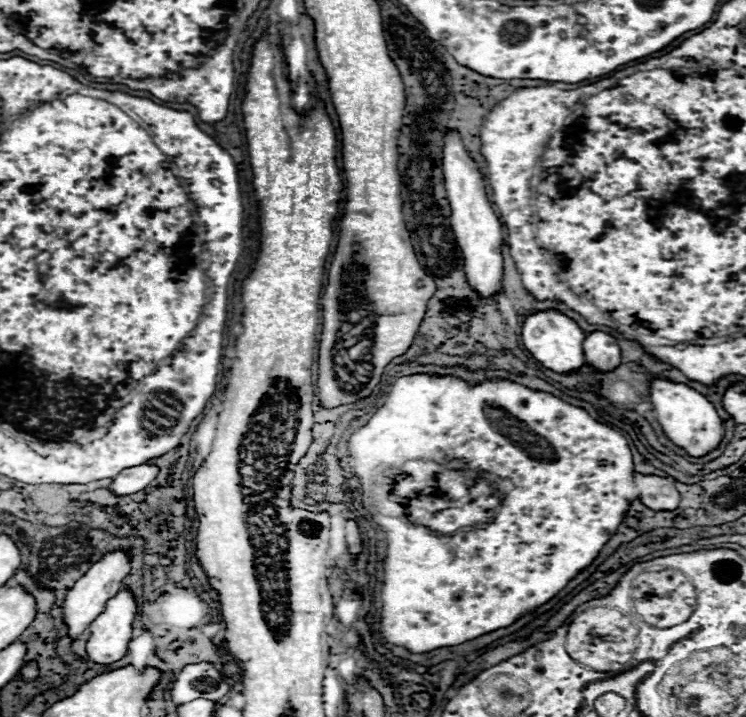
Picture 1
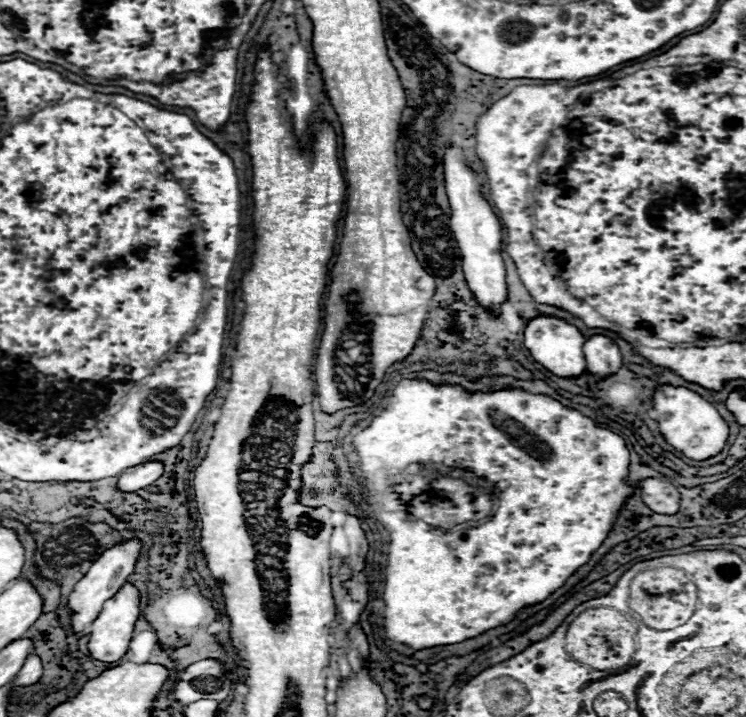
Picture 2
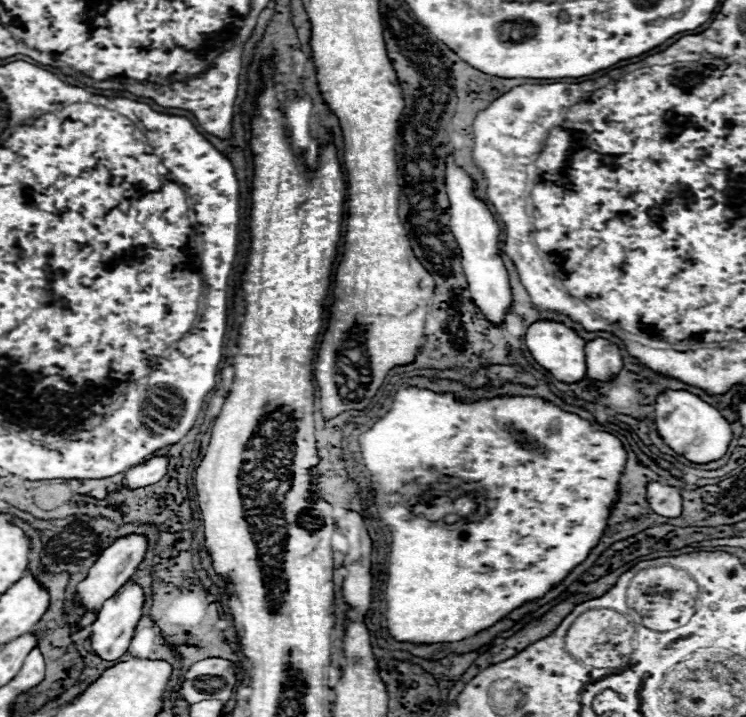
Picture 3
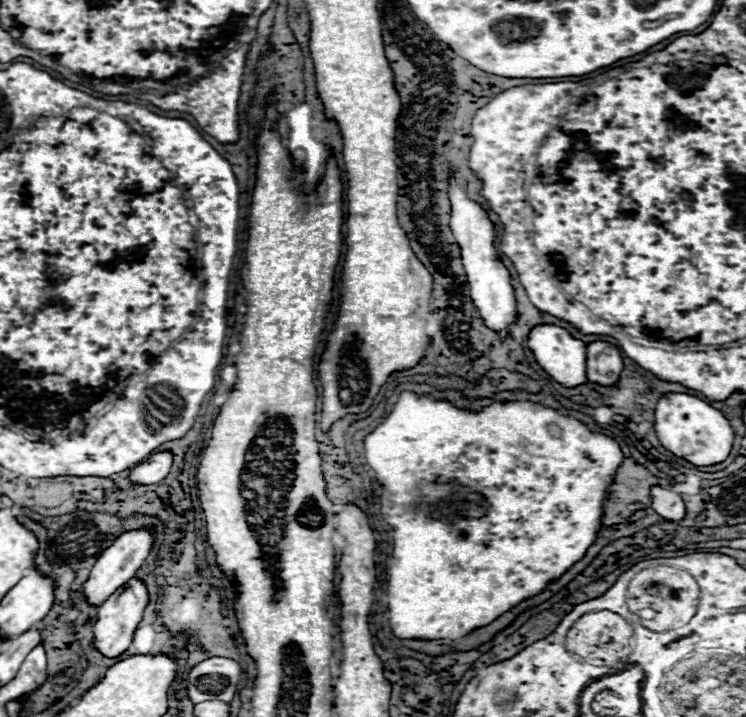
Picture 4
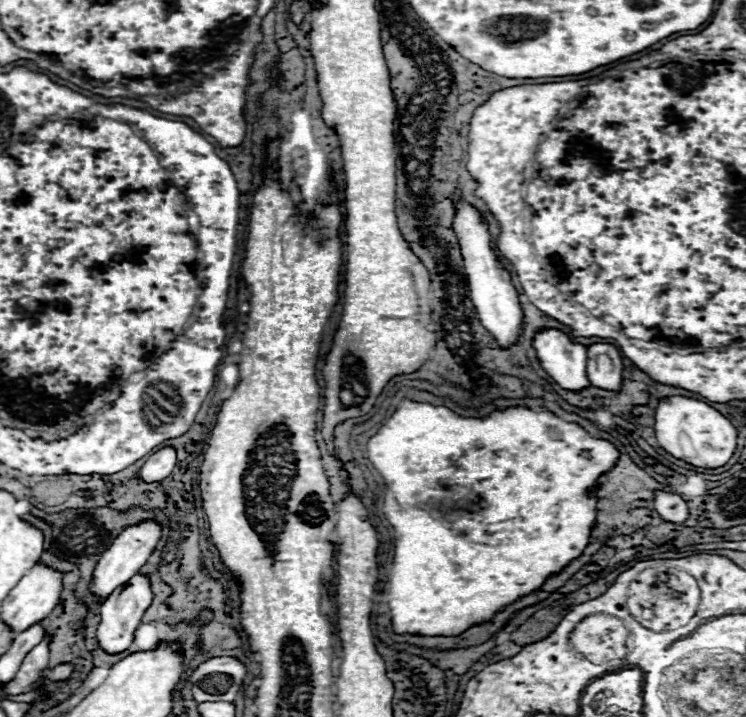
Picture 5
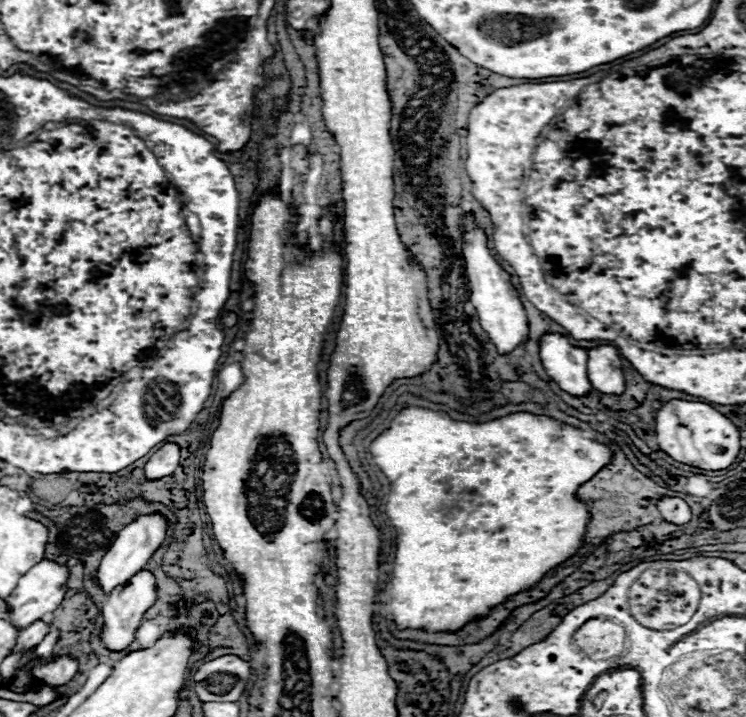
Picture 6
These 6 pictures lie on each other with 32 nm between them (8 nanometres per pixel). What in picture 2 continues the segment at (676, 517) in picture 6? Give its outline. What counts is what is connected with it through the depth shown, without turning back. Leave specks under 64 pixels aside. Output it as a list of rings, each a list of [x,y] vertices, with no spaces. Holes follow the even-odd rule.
[[[644,478],[642,484],[642,500],[648,508],[654,508],[658,514],[676,514],[680,508],[680,492],[668,480],[660,478]]]

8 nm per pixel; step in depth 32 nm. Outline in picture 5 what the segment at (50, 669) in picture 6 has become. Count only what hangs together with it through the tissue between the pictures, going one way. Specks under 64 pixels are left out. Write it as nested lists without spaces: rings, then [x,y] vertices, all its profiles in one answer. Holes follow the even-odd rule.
[[[62,664],[62,666],[54,668],[54,670],[46,670],[44,676],[46,676],[46,680],[66,680],[70,676],[72,668],[74,668],[72,664]]]

